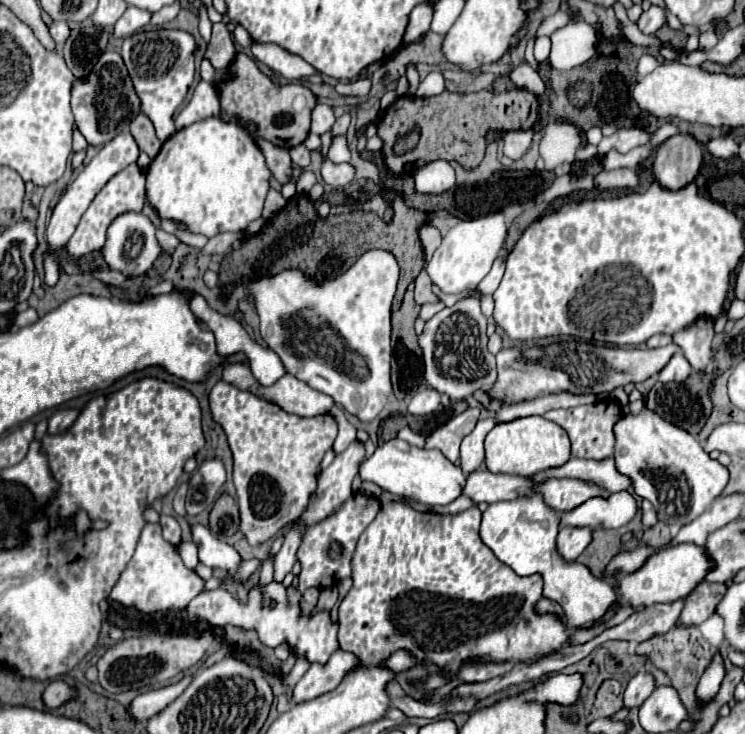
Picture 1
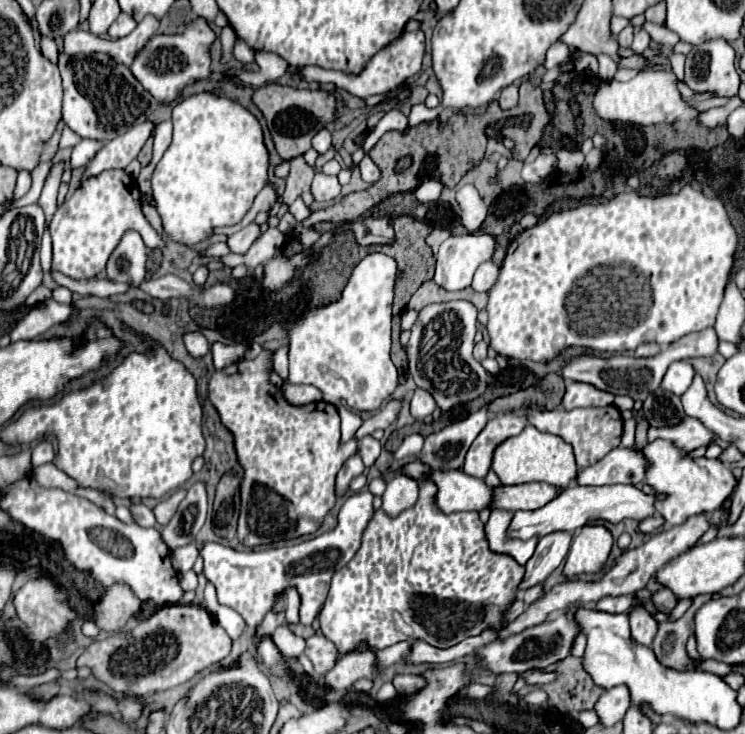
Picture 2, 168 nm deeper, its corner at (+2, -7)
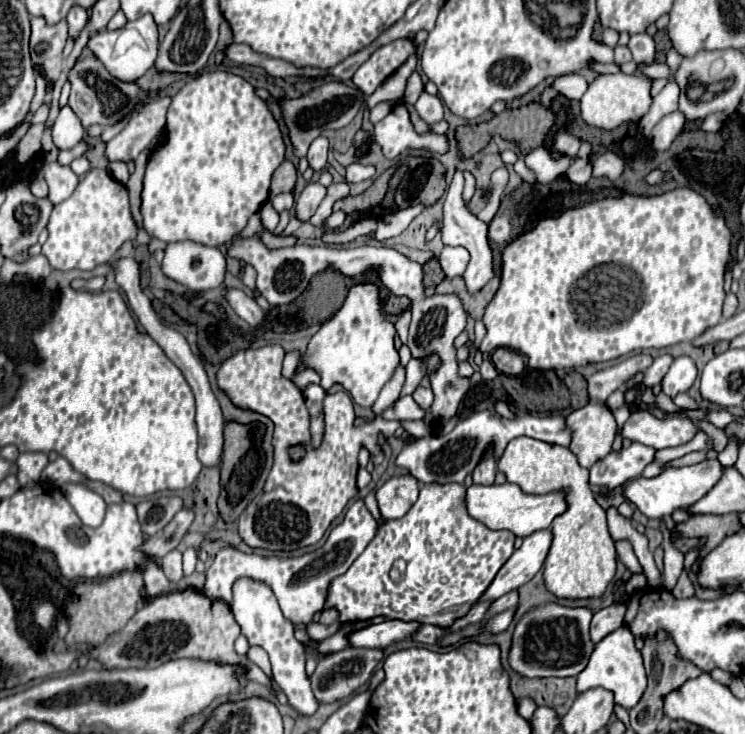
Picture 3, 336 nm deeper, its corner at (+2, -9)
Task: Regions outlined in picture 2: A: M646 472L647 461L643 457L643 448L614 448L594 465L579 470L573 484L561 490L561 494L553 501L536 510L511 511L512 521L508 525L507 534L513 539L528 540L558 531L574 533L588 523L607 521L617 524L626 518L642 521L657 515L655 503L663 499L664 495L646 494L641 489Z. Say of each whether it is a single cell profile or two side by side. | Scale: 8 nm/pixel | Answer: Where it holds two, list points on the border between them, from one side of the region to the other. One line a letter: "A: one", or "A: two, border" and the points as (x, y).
A: two, border (574, 482), (581, 485), (630, 483), (640, 487)

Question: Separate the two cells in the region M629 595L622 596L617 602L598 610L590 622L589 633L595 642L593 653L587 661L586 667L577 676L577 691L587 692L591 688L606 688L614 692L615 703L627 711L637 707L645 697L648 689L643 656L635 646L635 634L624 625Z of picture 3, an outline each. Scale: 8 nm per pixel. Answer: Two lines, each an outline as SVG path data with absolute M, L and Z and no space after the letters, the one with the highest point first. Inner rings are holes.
M629 595L622 596L617 602L598 610L590 622L589 633L591 639L596 643L610 632L624 625L627 612L627 600Z
M626 625L616 628L595 643L586 667L577 676L577 691L579 693L599 687L614 692L615 703L627 711L637 707L645 697L645 692L648 689L648 677L643 656L635 646L635 634Z

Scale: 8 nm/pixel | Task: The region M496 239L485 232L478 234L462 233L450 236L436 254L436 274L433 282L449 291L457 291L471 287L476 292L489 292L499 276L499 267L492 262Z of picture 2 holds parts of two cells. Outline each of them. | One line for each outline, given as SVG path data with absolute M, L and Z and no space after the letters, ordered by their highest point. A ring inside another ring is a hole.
M485 232L478 234L462 233L458 236L450 236L440 246L440 250L436 254L438 264L436 264L436 274L434 274L433 282L449 291L463 290L466 287L471 287L471 282L478 266L492 259L496 242L494 235Z
M489 261L483 262L478 269L476 269L476 273L474 273L473 281L471 282L471 288L476 290L476 292L489 292L490 288L494 286L496 279L499 276L499 267L492 262Z

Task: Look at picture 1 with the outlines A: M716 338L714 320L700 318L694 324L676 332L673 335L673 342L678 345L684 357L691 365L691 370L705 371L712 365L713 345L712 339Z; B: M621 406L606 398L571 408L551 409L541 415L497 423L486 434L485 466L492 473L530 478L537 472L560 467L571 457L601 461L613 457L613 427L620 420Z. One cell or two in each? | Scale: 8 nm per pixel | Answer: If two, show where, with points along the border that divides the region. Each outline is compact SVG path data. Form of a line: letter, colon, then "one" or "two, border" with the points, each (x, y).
A: one
B: two, border (542, 416), (555, 422), (566, 433), (570, 442), (571, 456)

